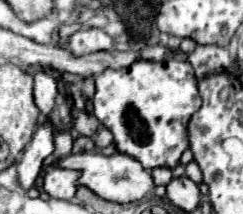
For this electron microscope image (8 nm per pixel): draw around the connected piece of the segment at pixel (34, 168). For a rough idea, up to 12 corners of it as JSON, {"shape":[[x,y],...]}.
{"shape":[[44,123],[18,159],[18,185],[28,191],[54,151]]}

